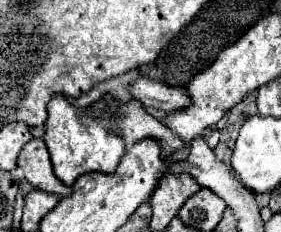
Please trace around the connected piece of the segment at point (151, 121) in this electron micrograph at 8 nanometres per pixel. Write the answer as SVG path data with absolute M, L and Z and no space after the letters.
M132 99L124 105L124 109L126 109L126 117L124 117L124 125L122 125L122 133L124 133L122 137L126 139L126 149L130 149L136 141L146 139L146 137L158 139L166 155L172 149L182 147L182 141L174 133L170 133L156 117L146 113L144 103Z

